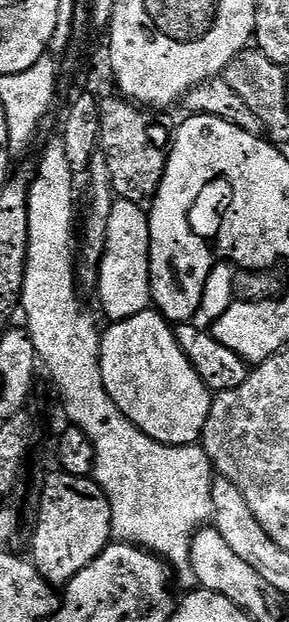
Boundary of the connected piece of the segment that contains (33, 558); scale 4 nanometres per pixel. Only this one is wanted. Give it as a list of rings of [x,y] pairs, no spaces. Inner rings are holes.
[[[55,474],[45,481],[40,491],[40,512],[32,531],[30,562],[45,581],[60,589],[107,549],[112,539],[112,514],[110,501],[95,478]]]

